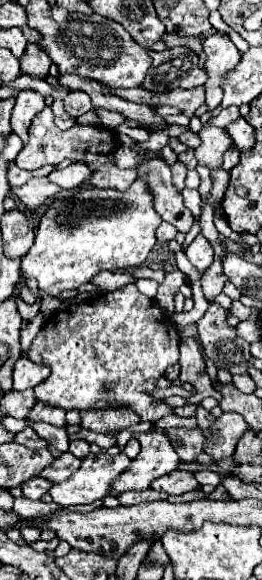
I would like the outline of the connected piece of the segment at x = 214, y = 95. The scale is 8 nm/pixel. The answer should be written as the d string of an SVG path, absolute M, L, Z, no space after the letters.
M214 33L204 39L204 53L208 55L206 59L206 73L208 73L206 107L212 113L222 101L220 77L224 77L224 73L232 69L236 61L240 61L240 51L224 33Z

